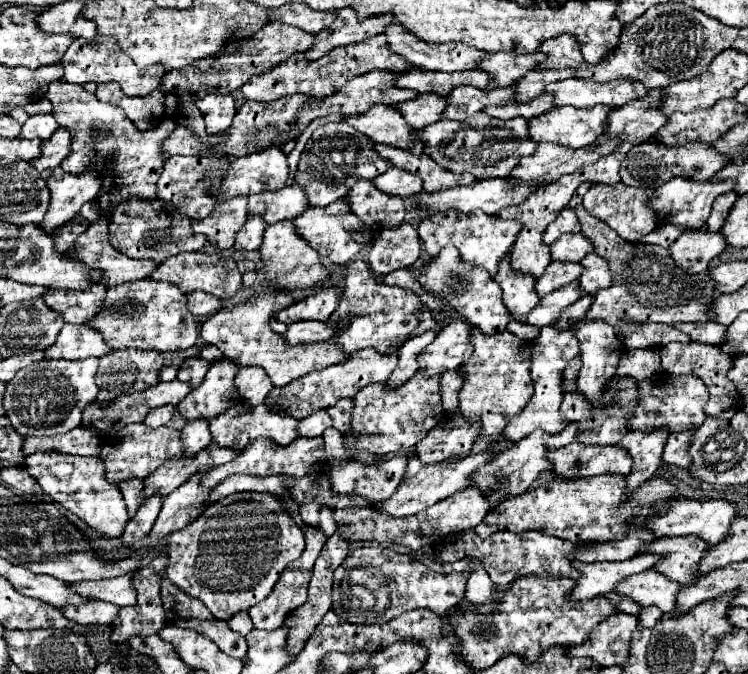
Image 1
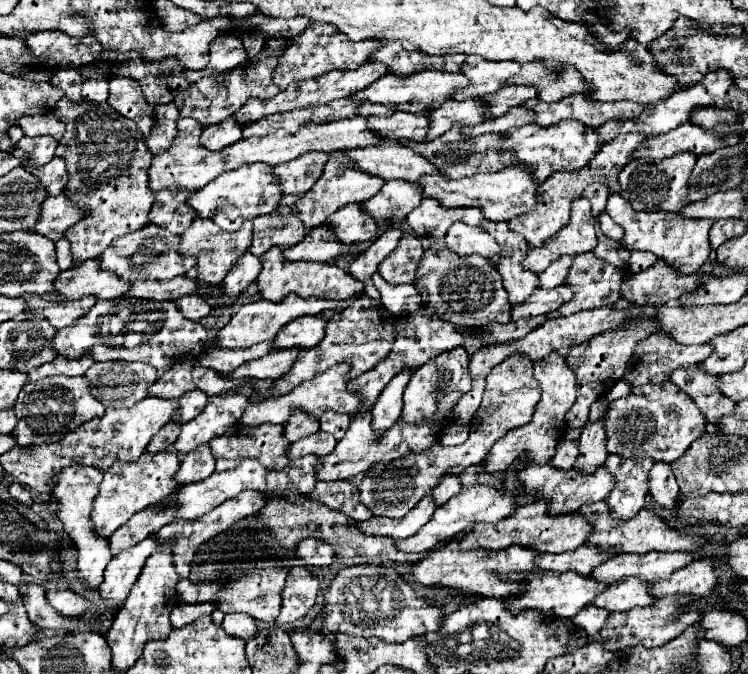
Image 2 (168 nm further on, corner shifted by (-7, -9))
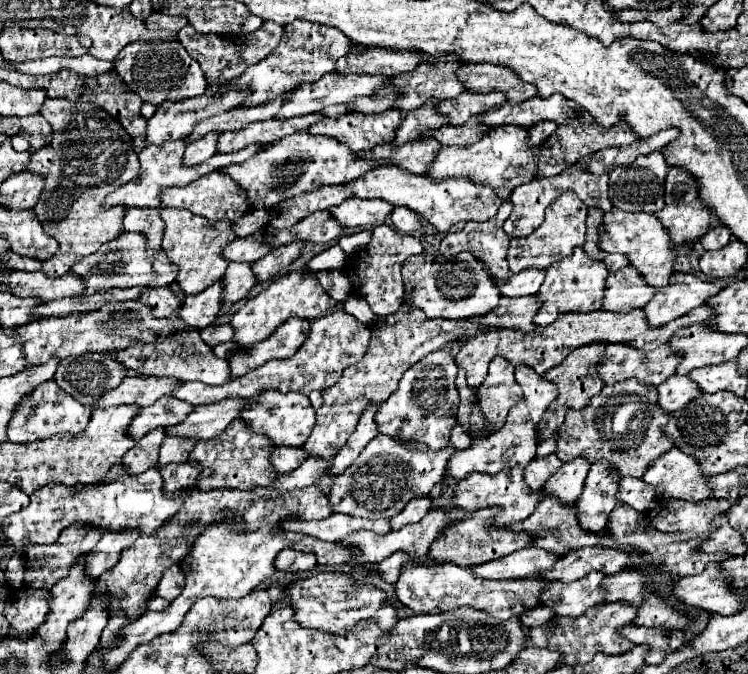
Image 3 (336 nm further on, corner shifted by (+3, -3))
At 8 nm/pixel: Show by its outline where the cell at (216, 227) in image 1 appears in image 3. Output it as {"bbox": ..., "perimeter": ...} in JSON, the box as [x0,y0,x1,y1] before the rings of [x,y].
{"bbox":[163,209,237,295],"perimeter":[[[165,209],[163,221],[165,221],[163,251],[167,253],[169,261],[175,261],[175,265],[179,265],[177,283],[183,289],[183,293],[197,295],[225,275],[229,259],[223,257],[223,249],[237,237],[233,223],[209,221],[205,217],[189,213],[187,209]]]}

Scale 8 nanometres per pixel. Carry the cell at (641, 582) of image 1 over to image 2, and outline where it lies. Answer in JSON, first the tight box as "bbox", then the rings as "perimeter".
{"bbox":[595,579,655,611],"perimeter":[[[625,579],[619,583],[607,585],[603,595],[595,597],[595,607],[615,611],[627,611],[631,607],[645,607],[651,605],[655,599],[647,593],[647,583],[641,579]]]}

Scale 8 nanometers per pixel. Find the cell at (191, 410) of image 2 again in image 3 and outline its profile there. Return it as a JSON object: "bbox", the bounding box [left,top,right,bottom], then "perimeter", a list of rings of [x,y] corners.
{"bbox":[129,397,195,439],"perimeter":[[[161,397],[157,399],[151,407],[145,407],[137,413],[137,417],[133,419],[133,425],[129,427],[129,435],[137,439],[141,439],[145,433],[149,433],[149,429],[155,427],[171,427],[177,425],[181,421],[185,421],[185,417],[193,411],[195,407],[175,399],[175,397]]]}

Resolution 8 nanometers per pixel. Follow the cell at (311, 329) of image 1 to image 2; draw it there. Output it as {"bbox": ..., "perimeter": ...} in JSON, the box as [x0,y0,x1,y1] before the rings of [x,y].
{"bbox":[223,349,299,379],"perimeter":[[[283,349],[283,351],[271,351],[269,355],[261,359],[253,359],[249,363],[243,363],[231,373],[223,373],[223,377],[229,379],[279,379],[285,375],[285,371],[293,365],[299,351],[295,349]]]}

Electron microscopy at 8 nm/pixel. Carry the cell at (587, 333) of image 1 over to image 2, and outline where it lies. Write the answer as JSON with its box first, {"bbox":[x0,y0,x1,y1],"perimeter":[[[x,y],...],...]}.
{"bbox":[575,419,607,473],"perimeter":[[[599,419],[597,423],[587,423],[583,427],[583,433],[577,445],[579,445],[579,457],[575,461],[575,469],[583,473],[597,471],[599,465],[603,465],[607,459],[603,419]]]}

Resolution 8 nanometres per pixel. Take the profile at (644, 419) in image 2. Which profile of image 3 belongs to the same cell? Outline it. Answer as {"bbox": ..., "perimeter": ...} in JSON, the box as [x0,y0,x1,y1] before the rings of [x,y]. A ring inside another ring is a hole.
{"bbox":[557,379,673,477],"perimeter":[[[625,379],[615,385],[605,385],[603,391],[589,401],[581,411],[567,413],[559,427],[557,455],[561,461],[585,457],[589,463],[607,459],[623,477],[643,477],[645,469],[673,447],[673,439],[665,435],[665,425],[671,413],[657,403],[659,391],[655,385],[643,385],[637,379]],[[629,411],[637,411],[629,417]]]}

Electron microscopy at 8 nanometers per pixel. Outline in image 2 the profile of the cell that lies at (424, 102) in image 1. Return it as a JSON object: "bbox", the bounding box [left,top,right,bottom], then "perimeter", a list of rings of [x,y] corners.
{"bbox":[367,111,429,141],"perimeter":[[[395,111],[391,117],[369,117],[367,127],[383,139],[423,141],[429,131],[429,119],[425,115]]]}

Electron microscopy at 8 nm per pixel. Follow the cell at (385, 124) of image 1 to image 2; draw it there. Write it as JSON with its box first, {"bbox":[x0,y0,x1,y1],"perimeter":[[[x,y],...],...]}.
{"bbox":[149,117,381,193],"perimeter":[[[351,117],[351,119],[341,119],[341,121],[331,121],[331,123],[323,123],[323,125],[303,125],[295,135],[289,135],[285,131],[275,131],[271,135],[265,137],[251,137],[251,139],[241,139],[237,143],[233,143],[227,149],[221,151],[209,151],[205,147],[199,145],[199,123],[189,119],[185,121],[185,125],[181,125],[183,121],[177,121],[177,137],[171,143],[171,147],[167,151],[163,151],[161,155],[153,157],[151,169],[149,169],[149,187],[153,193],[169,189],[169,191],[197,191],[199,187],[205,187],[209,181],[213,181],[215,177],[219,177],[225,171],[243,167],[247,163],[271,163],[271,165],[279,165],[291,159],[297,159],[299,155],[307,153],[307,151],[345,151],[345,149],[353,149],[353,147],[369,147],[381,141],[381,137],[373,135],[367,129],[367,119],[363,117]]]}

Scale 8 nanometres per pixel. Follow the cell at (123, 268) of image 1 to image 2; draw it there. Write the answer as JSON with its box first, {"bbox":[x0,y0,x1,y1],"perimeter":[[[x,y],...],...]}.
{"bbox":[55,259,129,299],"perimeter":[[[97,259],[85,261],[81,267],[71,267],[59,273],[55,279],[57,299],[81,299],[93,295],[97,299],[117,299],[129,289],[129,283],[121,281],[109,271],[101,271]]]}

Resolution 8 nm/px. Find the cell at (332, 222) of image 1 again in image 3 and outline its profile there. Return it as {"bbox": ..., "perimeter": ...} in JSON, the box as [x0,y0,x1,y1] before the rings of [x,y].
{"bbox":[253,241,305,281],"perimeter":[[[293,241],[289,245],[281,245],[267,253],[263,259],[253,263],[253,271],[259,277],[259,281],[269,281],[275,279],[281,271],[285,271],[303,251],[305,241]]]}

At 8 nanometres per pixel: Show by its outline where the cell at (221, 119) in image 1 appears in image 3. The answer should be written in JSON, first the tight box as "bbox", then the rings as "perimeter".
{"bbox":[185,131,219,165],"perimeter":[[[213,131],[203,135],[199,141],[191,141],[185,149],[185,165],[197,165],[213,157],[213,153],[217,153],[217,137],[219,133]]]}

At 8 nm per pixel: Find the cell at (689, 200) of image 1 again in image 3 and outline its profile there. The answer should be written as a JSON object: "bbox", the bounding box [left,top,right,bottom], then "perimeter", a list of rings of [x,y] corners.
{"bbox":[599,207,679,287],"perimeter":[[[613,207],[611,211],[605,211],[603,223],[607,227],[605,237],[599,237],[599,247],[607,253],[625,253],[631,259],[631,265],[639,269],[639,273],[645,277],[649,285],[663,287],[669,283],[669,277],[673,273],[675,261],[679,257],[677,249],[671,243],[671,235],[665,231],[661,221],[655,215],[647,213],[629,213]]]}

